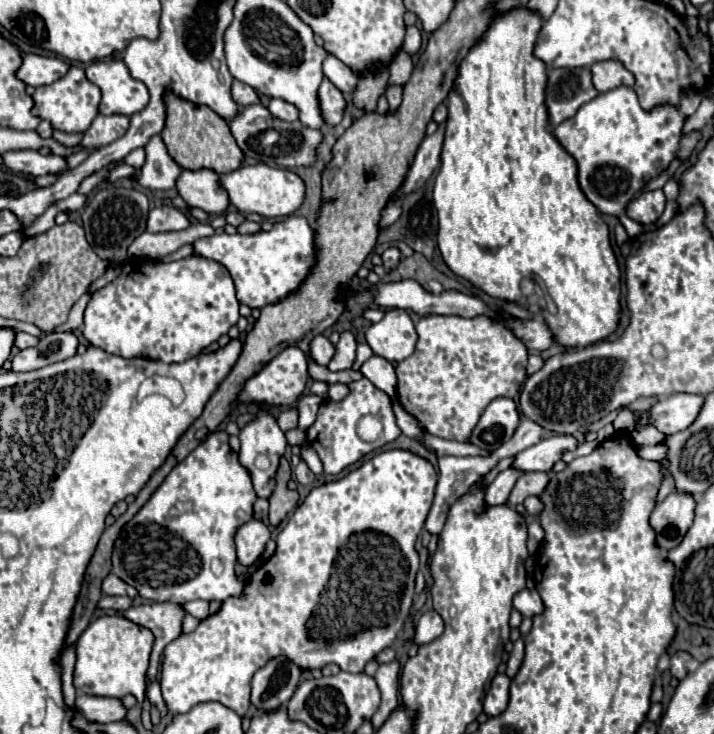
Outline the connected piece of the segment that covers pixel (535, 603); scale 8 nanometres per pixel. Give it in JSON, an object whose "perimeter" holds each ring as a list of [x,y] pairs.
{"perimeter":[[[524,588],[514,596],[514,608],[518,612],[522,612],[522,616],[532,618],[532,616],[540,614],[544,606],[542,606],[542,600],[540,600],[540,594],[536,592],[536,588],[532,588],[532,590]]]}

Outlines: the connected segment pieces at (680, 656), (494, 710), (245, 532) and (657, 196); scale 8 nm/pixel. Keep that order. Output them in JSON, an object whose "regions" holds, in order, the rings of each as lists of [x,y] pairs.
{"regions":[[[[676,652],[672,658],[670,658],[670,674],[678,680],[682,680],[686,676],[686,668],[684,664],[690,660],[692,656],[688,652]]],[[[496,674],[492,680],[492,686],[484,698],[484,712],[488,716],[498,716],[508,706],[508,688],[510,678],[506,674]]],[[[248,520],[246,524],[242,524],[236,532],[236,550],[238,550],[238,560],[244,566],[254,564],[260,554],[264,552],[266,542],[270,540],[270,530],[262,520]]],[[[650,190],[650,192],[642,192],[638,198],[634,198],[628,208],[626,214],[628,218],[632,218],[638,224],[652,224],[656,222],[656,218],[664,212],[664,192],[662,190]]]]}

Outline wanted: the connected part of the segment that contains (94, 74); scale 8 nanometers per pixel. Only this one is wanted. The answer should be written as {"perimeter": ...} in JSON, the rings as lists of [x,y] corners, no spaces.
{"perimeter":[[[122,60],[92,62],[86,68],[86,78],[102,92],[100,114],[132,116],[150,100],[146,86],[130,76],[130,70]]]}

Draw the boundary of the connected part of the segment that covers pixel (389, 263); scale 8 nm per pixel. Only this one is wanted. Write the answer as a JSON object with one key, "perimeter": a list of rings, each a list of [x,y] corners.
{"perimeter":[[[388,248],[384,254],[382,254],[382,262],[384,262],[384,268],[386,270],[394,270],[400,262],[400,252],[396,248]]]}

